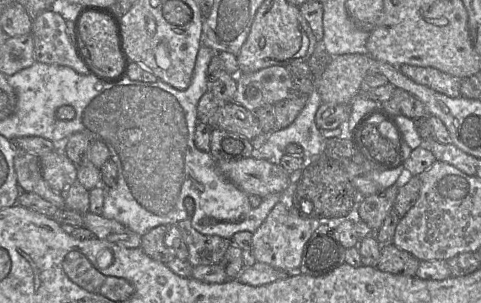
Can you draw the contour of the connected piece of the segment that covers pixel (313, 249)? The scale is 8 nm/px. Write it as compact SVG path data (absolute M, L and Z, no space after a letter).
M327 225L318 227L306 242L297 272L324 276L345 263L345 248L337 240L335 230Z

